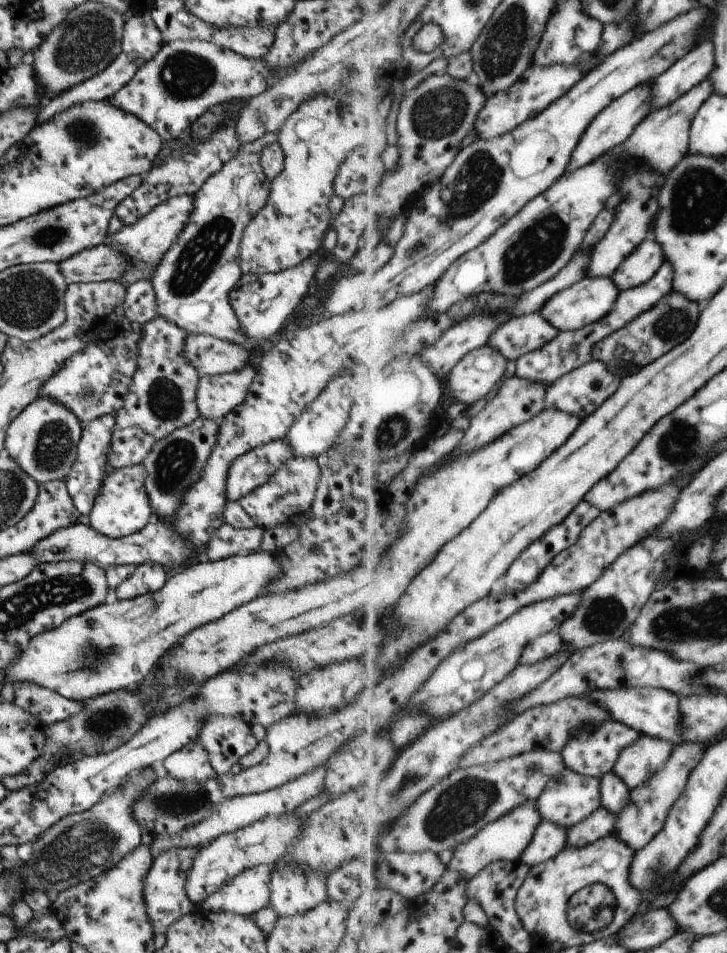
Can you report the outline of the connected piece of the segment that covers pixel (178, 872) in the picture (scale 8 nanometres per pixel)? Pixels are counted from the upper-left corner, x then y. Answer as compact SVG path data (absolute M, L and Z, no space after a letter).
M197 847L167 849L161 851L152 860L142 887L148 921L155 933L163 934L169 924L193 910L194 904L187 898L184 882L188 868L198 850Z

